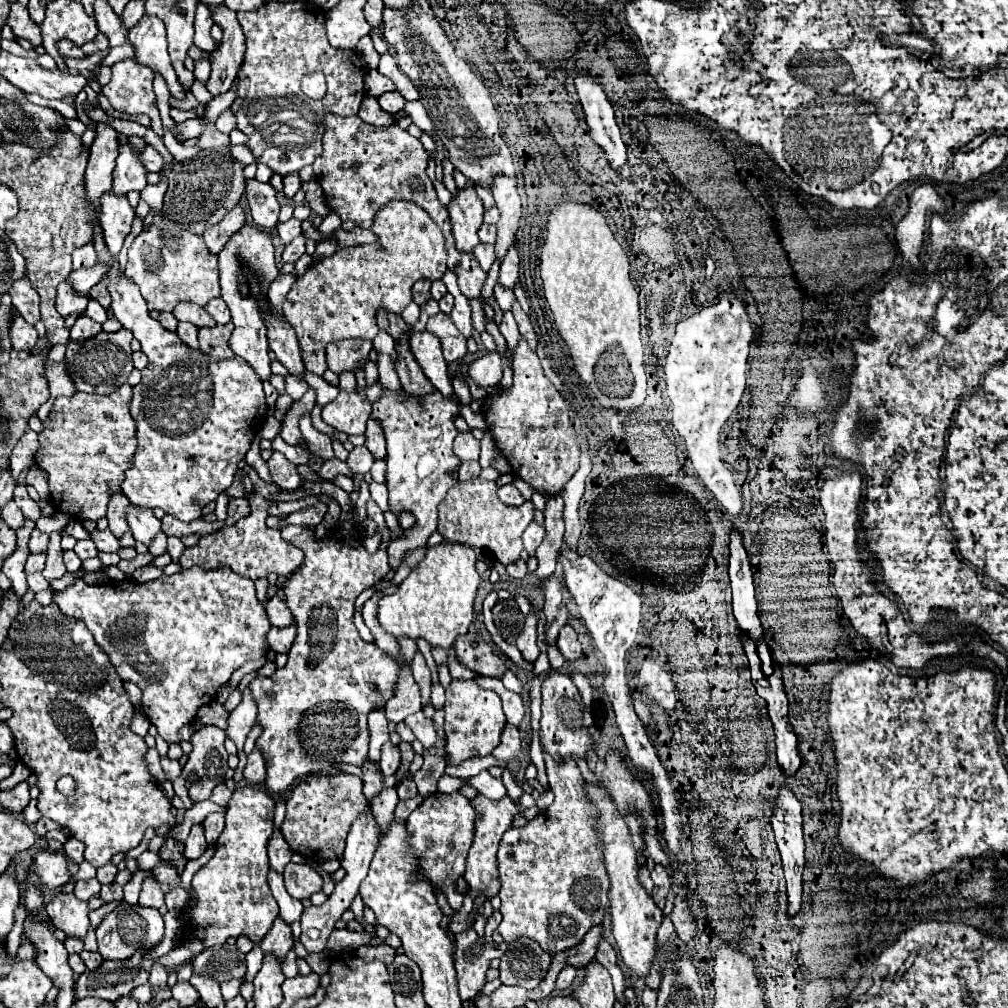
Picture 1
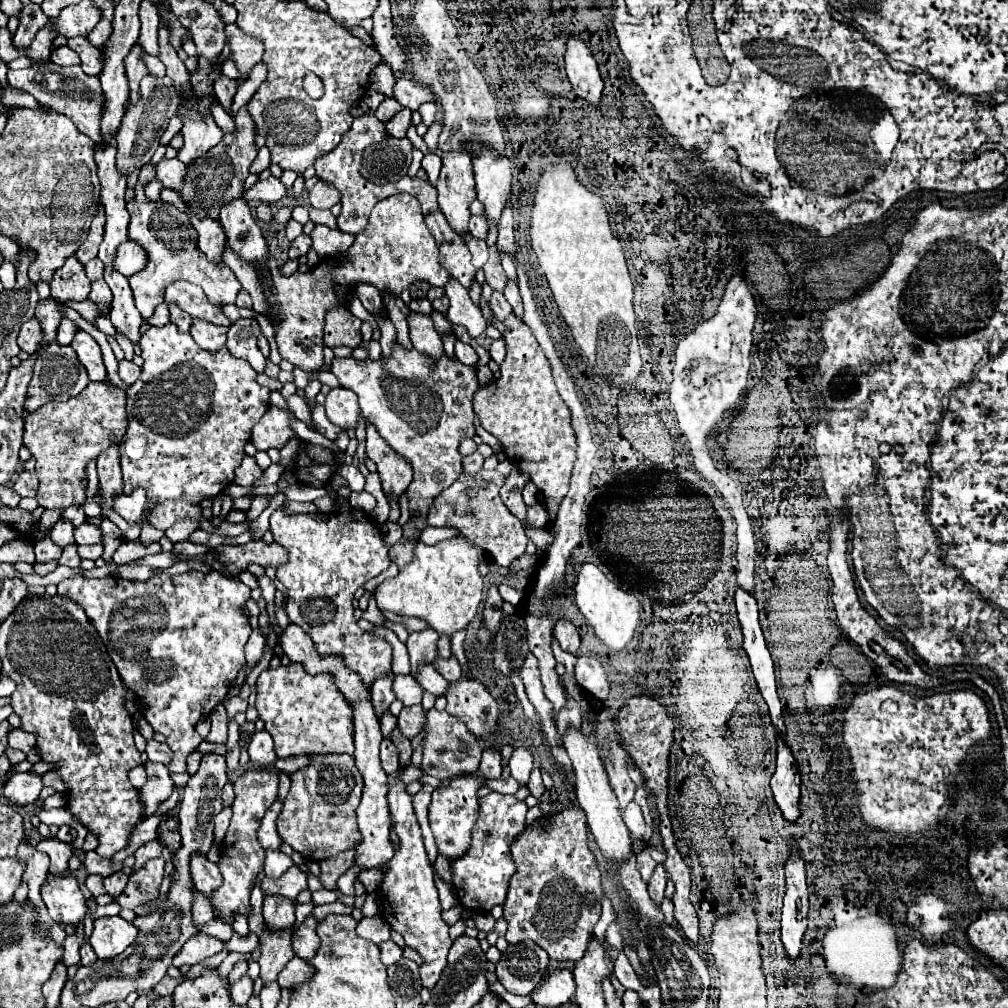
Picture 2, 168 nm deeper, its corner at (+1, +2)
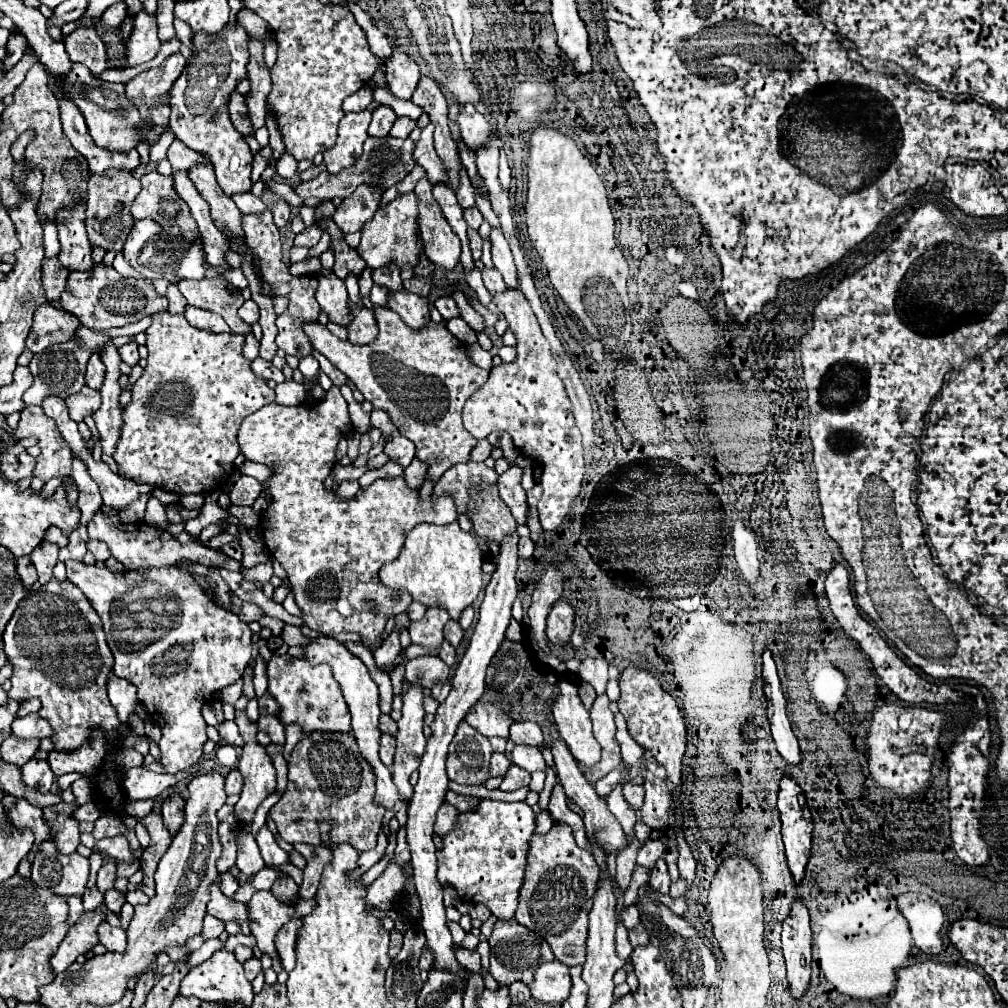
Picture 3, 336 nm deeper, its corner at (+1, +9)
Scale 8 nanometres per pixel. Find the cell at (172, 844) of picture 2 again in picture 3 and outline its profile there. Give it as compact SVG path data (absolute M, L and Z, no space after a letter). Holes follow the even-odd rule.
M171 794L165 802L163 802L163 820L165 820L165 826L169 828L171 834L175 834L181 824L183 824L183 814L185 812L185 800L179 796L179 794Z

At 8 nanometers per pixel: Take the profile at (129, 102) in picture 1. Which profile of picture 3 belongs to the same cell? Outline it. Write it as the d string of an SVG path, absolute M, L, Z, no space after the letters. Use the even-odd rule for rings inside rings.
M141 10L135 16L133 36L129 36L129 40L127 40L127 48L129 48L129 56L127 56L129 66L151 62L157 56L157 52L161 48L161 40L157 38L155 14Z

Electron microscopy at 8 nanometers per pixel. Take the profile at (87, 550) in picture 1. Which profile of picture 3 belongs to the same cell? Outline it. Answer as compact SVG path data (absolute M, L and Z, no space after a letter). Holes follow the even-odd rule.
M89 540L89 542L87 542L87 550L89 550L89 552L93 552L93 556L95 556L97 560L103 560L103 562L111 556L111 552L109 552L107 544L105 544L105 542L101 542L101 540Z

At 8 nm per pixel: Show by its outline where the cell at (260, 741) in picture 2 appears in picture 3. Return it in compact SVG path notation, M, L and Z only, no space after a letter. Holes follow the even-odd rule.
M271 714L259 716L257 724L263 732L267 732L271 736L273 744L283 744L285 742L285 726L281 724L281 720L277 716L271 716Z

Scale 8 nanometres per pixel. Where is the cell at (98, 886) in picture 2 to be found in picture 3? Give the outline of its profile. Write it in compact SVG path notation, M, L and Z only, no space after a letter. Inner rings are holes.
M107 860L101 866L101 870L97 874L97 888L99 888L99 892L107 892L107 890L113 888L115 878L117 878L115 872L117 872L117 862L115 860Z

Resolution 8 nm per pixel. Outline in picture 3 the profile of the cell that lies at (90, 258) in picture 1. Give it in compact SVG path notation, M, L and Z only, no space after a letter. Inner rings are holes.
M105 172L105 176L91 174L87 190L87 234L93 246L101 246L105 250L115 250L115 252L123 250L123 244L135 224L131 214L131 204L139 188L141 182L131 172Z

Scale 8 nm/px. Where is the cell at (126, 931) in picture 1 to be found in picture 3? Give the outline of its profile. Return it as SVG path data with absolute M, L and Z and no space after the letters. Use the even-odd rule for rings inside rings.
M107 922L99 926L99 942L109 950L109 952L123 952L127 946L127 934L123 928L113 928Z

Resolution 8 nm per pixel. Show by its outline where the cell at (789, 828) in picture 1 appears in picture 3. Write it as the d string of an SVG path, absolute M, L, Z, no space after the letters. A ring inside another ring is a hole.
M801 900L793 902L791 914L783 922L781 942L787 964L789 992L799 1000L811 982L811 928L809 912Z

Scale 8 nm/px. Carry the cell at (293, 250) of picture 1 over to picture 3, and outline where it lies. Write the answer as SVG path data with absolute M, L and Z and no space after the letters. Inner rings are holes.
M313 224L313 226L305 228L301 234L295 236L295 246L307 246L307 248L311 248L311 246L315 246L321 240L321 234L323 234L321 228L317 224Z

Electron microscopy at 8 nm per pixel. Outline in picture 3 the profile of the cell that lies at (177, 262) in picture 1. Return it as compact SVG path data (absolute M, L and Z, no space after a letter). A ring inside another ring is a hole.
M155 170L141 178L141 192L137 194L131 214L135 220L153 218L161 226L179 226L181 230L195 230L197 224L189 214L189 206L177 196L173 176L163 176Z

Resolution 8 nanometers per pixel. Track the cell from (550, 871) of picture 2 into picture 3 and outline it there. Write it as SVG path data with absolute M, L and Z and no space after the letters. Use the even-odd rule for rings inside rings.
M555 824L549 834L533 836L525 868L525 882L519 896L515 920L525 928L539 932L551 946L555 958L567 966L585 962L587 914L593 904L599 866L591 852L575 844L567 824Z

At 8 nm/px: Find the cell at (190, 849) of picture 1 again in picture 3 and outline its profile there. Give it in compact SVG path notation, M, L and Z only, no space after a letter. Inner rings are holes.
M215 882L211 886L211 900L207 904L207 912L215 918L219 918L221 922L237 922L241 926L243 934L249 934L249 918L247 918L247 908L245 904L233 902L227 896L223 896L223 892L219 890L219 882Z

